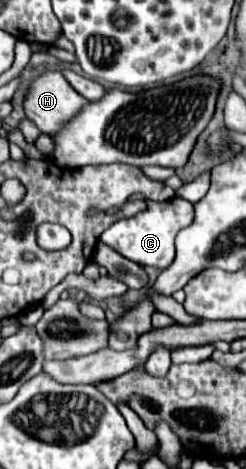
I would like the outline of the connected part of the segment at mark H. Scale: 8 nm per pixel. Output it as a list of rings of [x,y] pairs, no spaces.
[[[49,70],[33,78],[23,108],[27,118],[49,134],[57,132],[63,122],[73,118],[81,110],[83,102],[85,98],[71,88],[61,72]]]

